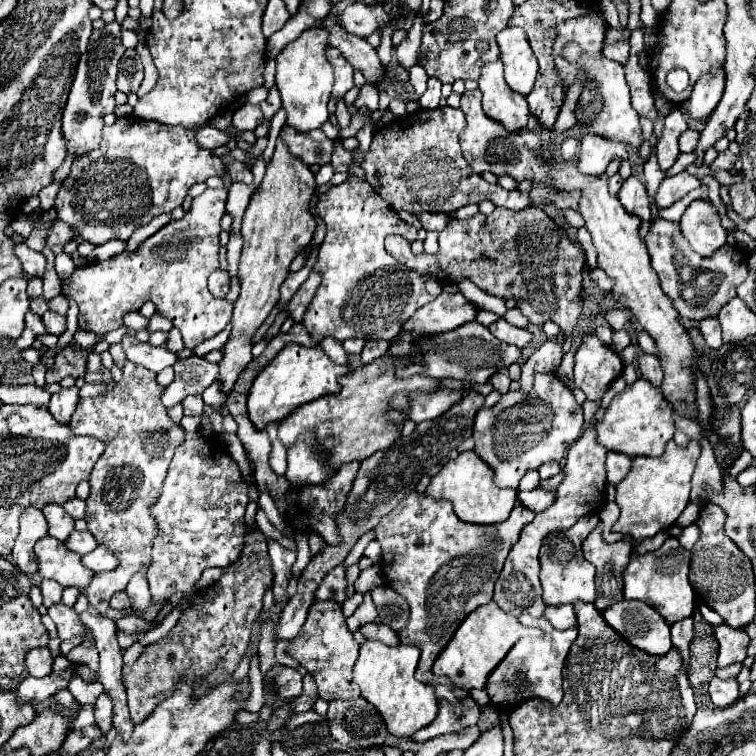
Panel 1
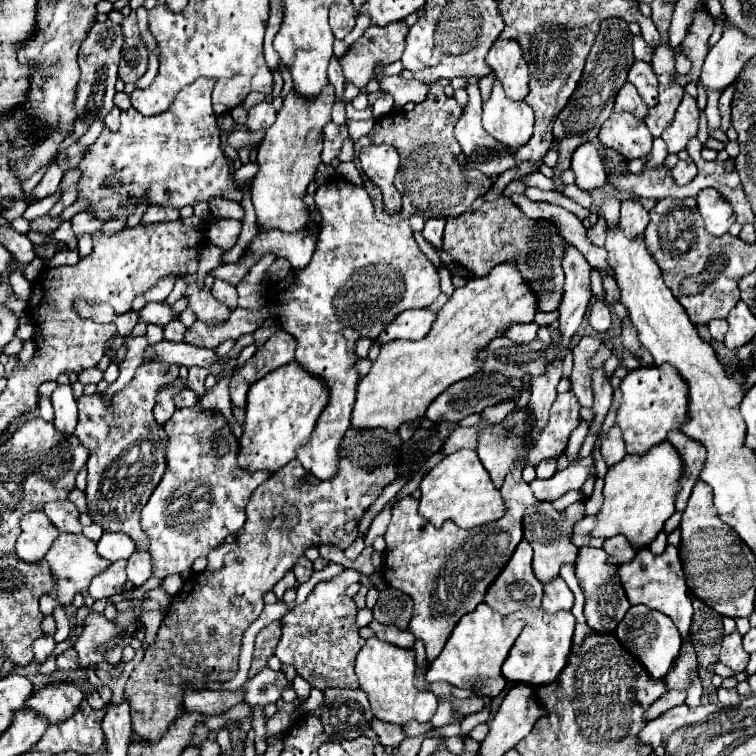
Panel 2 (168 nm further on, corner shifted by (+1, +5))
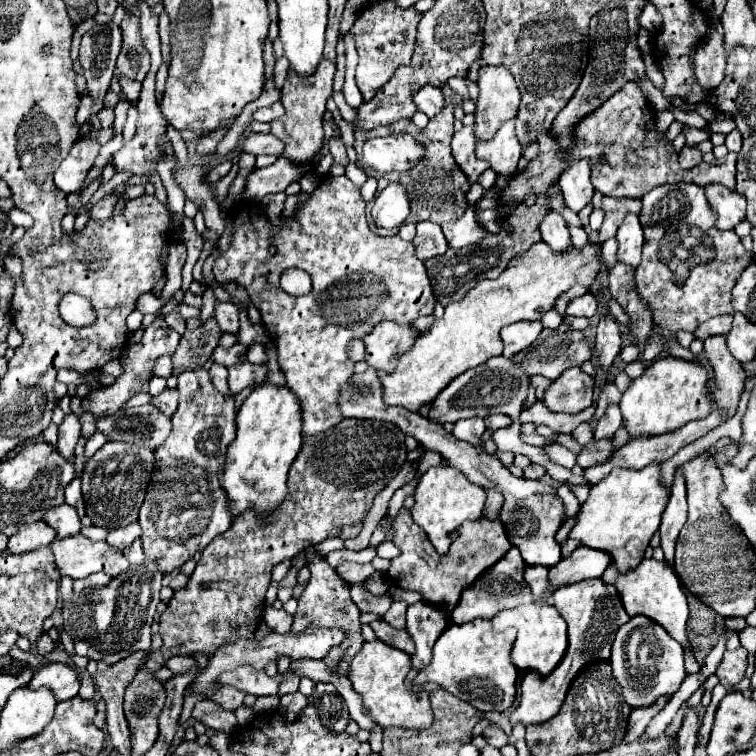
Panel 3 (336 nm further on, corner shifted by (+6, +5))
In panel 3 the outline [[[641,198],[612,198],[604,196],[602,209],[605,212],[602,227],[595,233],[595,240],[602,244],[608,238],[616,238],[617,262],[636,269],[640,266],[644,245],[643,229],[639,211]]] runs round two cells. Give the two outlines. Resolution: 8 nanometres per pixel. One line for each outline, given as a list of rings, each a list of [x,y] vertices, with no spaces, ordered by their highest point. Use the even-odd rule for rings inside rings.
[[[604,196],[601,207],[605,212],[605,217],[602,227],[595,233],[596,242],[602,244],[608,238],[615,238],[620,224],[626,218],[626,214],[639,214],[642,206],[641,198],[612,198]]]
[[[626,214],[624,222],[615,235],[617,242],[617,262],[625,263],[636,269],[640,266],[644,245],[643,229],[640,226],[639,214]]]

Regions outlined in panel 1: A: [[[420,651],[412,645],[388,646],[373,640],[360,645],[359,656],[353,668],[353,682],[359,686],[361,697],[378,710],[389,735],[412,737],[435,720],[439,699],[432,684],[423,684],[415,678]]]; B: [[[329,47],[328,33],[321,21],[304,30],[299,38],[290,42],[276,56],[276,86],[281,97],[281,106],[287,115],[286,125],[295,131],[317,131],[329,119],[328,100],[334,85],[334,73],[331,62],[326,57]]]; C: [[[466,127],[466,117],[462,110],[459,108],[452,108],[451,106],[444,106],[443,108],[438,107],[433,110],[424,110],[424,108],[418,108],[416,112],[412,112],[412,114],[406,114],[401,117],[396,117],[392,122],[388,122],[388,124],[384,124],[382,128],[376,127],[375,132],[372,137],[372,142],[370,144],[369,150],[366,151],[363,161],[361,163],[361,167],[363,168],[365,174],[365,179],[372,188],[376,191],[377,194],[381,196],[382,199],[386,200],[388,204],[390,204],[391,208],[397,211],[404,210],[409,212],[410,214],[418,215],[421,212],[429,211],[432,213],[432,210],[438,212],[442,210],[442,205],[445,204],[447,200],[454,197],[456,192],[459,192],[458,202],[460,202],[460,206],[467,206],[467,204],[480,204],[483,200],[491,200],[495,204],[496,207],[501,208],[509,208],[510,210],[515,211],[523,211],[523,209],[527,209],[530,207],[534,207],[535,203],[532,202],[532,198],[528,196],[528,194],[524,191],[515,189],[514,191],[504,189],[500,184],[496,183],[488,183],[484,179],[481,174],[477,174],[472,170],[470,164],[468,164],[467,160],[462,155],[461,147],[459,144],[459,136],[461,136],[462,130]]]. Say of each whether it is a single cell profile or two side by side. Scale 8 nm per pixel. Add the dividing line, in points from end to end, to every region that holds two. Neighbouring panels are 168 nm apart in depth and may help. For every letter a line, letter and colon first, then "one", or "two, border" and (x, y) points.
A: one
B: one
C: one

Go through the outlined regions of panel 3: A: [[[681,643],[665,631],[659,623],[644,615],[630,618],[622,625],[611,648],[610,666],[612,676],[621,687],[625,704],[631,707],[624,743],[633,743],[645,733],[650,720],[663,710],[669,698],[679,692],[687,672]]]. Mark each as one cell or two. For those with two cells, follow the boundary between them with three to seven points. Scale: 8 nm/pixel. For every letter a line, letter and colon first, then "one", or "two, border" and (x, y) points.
A: two, border (668, 698), (661, 697), (653, 705), (631, 710)

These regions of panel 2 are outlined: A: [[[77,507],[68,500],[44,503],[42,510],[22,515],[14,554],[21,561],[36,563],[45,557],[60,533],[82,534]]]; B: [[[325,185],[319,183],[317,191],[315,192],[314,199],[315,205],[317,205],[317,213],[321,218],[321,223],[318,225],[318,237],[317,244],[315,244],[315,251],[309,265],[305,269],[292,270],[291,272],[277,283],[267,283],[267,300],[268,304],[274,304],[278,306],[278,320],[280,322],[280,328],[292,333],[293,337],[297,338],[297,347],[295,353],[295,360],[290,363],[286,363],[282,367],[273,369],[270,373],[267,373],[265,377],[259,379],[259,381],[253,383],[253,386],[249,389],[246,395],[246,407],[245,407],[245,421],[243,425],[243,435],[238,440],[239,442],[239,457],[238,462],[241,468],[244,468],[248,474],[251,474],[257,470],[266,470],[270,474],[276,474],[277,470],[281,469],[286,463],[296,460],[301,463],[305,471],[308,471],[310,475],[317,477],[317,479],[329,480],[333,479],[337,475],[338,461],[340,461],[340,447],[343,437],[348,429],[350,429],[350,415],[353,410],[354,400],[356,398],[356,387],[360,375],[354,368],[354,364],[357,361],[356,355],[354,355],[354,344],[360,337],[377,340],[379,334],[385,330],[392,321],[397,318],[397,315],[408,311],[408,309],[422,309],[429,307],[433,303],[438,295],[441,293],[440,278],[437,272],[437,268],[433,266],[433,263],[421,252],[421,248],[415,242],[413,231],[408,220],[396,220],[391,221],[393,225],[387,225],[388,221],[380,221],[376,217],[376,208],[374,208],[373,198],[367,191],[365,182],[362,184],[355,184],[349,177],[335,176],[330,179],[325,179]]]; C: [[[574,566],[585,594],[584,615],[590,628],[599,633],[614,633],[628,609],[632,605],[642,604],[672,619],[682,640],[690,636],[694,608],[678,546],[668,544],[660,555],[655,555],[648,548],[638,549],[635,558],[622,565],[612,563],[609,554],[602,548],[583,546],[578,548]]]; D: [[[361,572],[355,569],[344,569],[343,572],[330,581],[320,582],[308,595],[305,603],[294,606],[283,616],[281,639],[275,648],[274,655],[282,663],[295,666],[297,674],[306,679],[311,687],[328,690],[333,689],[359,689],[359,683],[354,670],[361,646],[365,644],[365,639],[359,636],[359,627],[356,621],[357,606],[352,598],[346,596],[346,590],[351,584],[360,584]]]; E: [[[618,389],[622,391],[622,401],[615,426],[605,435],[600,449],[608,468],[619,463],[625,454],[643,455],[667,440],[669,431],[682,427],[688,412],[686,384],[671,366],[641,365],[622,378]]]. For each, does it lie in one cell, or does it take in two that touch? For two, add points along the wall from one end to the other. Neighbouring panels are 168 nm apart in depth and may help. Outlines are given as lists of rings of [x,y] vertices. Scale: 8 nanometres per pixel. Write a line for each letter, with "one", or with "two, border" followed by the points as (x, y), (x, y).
A: two, border (42, 509), (46, 517), (60, 531)
B: two, border (295, 360), (316, 374), (329, 389), (328, 401), (308, 439), (295, 451), (295, 459)
C: two, border (619, 565), (616, 572), (626, 599), (631, 605)
D: one
E: two, border (616, 425), (620, 431), (626, 453)

